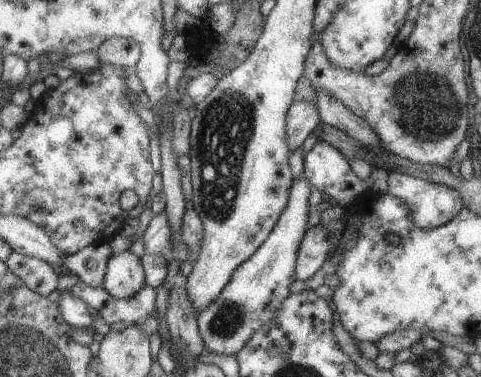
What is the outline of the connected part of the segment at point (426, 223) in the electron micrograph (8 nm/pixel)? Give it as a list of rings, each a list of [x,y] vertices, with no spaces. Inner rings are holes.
[[[388,171],[387,193],[399,198],[406,205],[411,221],[421,229],[433,229],[451,222],[463,209],[464,204],[461,194],[456,189],[429,180],[408,176],[401,171]]]

